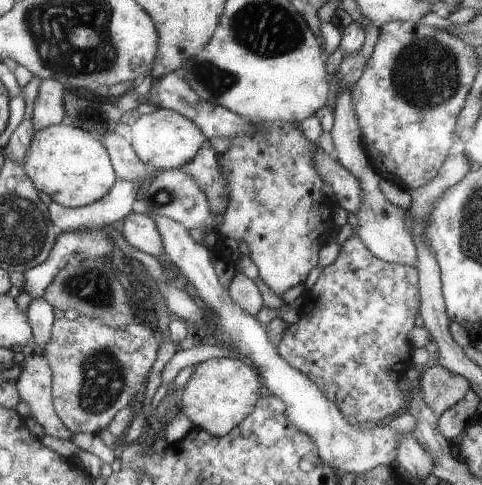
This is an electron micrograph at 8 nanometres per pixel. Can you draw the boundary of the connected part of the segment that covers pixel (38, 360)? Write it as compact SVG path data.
M36 353L27 356L16 378L22 401L30 408L30 417L44 428L46 435L69 439L73 433L60 420L52 400L52 370L47 358Z

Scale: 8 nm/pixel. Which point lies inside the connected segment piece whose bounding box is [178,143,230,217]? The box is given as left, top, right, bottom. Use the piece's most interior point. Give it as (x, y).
(204, 167)

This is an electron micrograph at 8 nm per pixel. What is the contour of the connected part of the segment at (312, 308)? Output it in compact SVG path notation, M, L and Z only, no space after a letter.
M352 234L342 244L334 263L324 268L318 282L305 292L304 305L298 311L300 320L284 330L278 344L279 354L292 368L310 376L327 394L327 398L339 405L340 412L351 424L358 425L358 422L366 420L378 422L386 416L394 416L404 404L404 394L398 390L398 368L404 372L408 364L413 364L410 362L408 332L414 328L420 296L417 267L382 261L372 254L363 240Z

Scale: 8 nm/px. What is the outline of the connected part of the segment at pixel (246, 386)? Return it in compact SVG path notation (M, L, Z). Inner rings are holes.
M212 358L198 364L183 386L179 408L186 418L190 418L197 432L204 431L211 436L222 437L254 412L260 398L260 388L262 384L256 370L242 362L242 358Z

